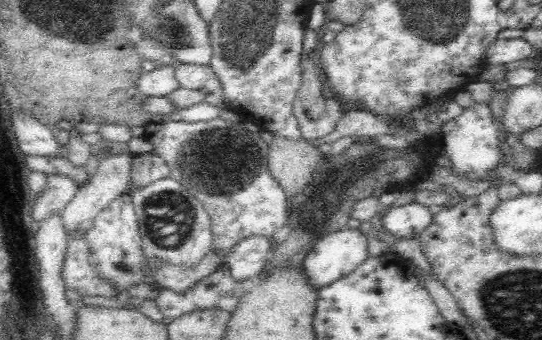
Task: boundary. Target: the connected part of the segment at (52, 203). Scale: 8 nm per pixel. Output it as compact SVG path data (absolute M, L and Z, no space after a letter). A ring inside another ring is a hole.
M47 174L47 189L33 198L31 215L40 222L49 212L61 210L75 197L78 187L71 177L63 174Z

